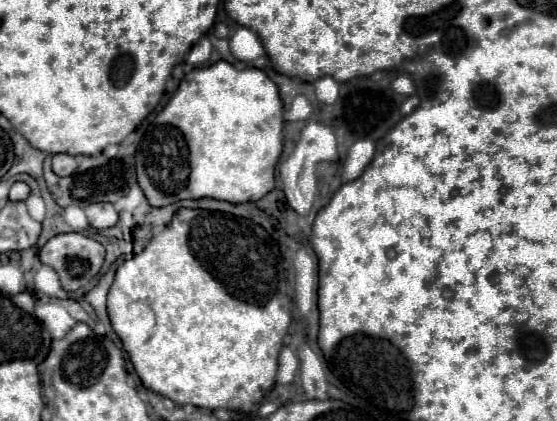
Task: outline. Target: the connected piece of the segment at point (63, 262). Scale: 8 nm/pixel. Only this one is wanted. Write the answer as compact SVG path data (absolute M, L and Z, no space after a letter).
M59 234L41 250L41 262L55 268L67 292L83 288L103 266L105 248L83 234Z

